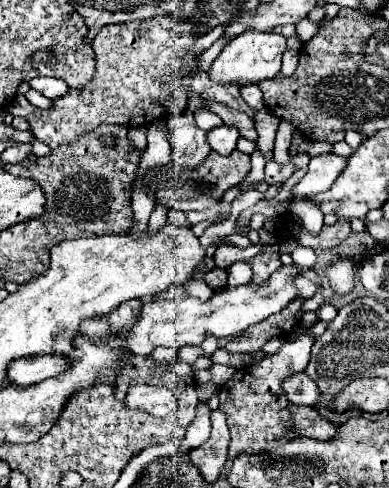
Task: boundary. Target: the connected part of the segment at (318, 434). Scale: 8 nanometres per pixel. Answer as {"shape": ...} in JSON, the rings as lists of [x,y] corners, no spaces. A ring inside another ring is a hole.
{"shape":[[[293,406],[293,424],[297,434],[317,440],[331,440],[341,426],[331,424],[323,414],[311,406]]]}

